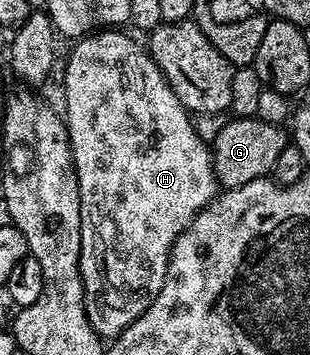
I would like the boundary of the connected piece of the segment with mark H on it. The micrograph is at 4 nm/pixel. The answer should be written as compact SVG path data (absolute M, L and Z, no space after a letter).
M98 30L90 35L80 37L77 44L69 52L69 61L65 64L65 112L63 119L65 129L69 132L69 145L73 151L73 168L77 172L79 182L79 198L81 199L81 253L79 254L79 270L85 291L85 309L87 318L93 329L102 338L115 338L135 318L139 318L151 306L151 302L159 294L169 269L169 255L173 243L185 233L186 228L206 206L218 195L219 185L213 172L213 153L210 145L201 140L194 128L190 113L179 102L179 98L169 89L165 77L161 75L152 56L144 47L141 48L125 33L125 30Z

